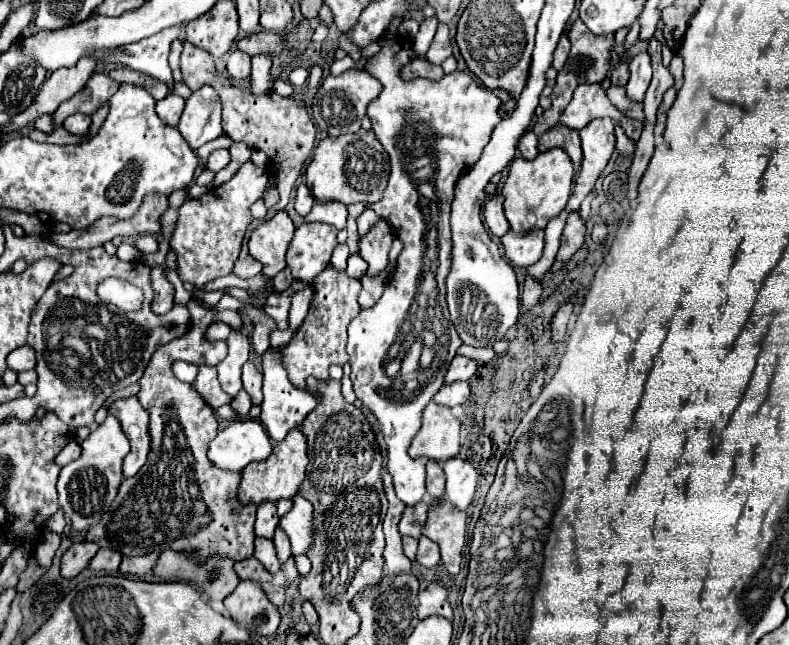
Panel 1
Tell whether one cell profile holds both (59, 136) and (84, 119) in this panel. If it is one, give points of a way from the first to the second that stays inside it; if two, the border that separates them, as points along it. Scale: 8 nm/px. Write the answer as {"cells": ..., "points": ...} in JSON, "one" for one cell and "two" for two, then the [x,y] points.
{"cells":"two","points":[[62,126],[70,134],[86,138]]}

